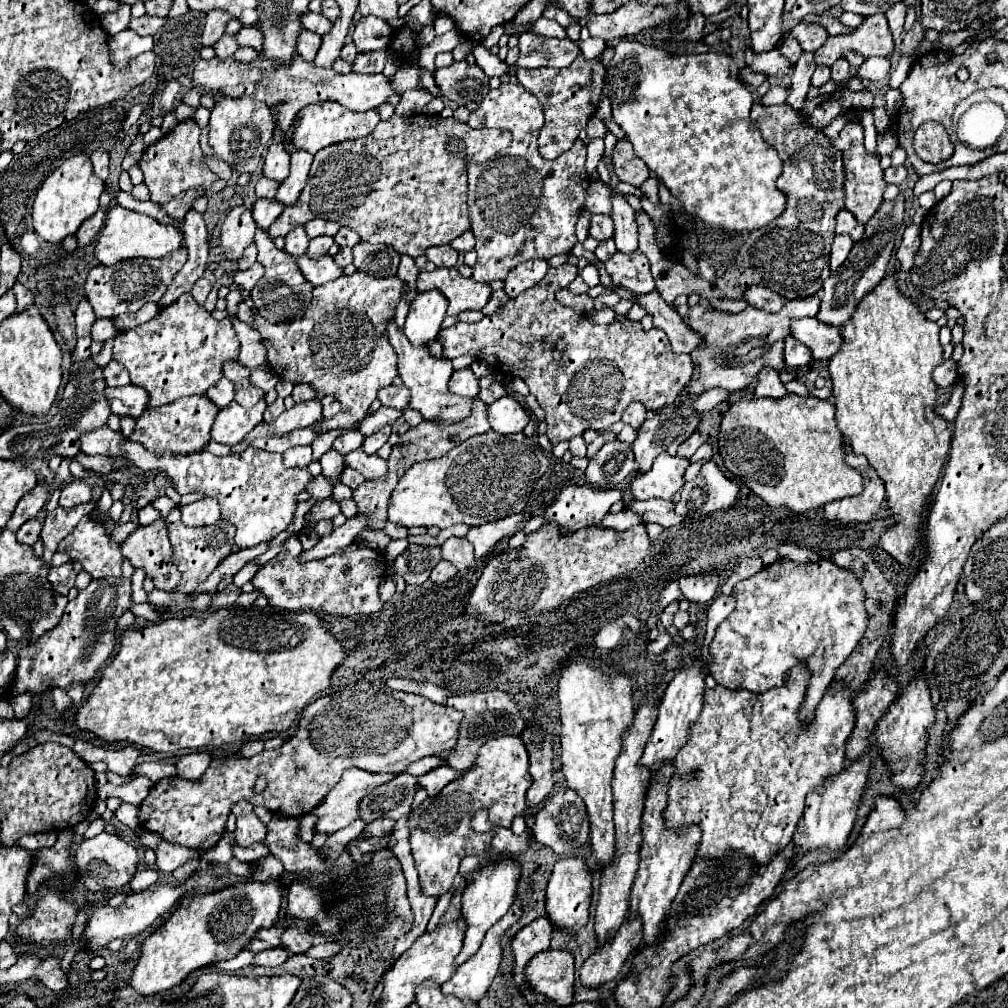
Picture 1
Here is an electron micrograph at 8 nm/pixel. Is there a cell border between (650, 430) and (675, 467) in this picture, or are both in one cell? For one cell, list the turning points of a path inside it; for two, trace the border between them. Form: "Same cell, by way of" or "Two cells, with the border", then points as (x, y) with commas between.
Two cells, with the border (637, 473), (648, 473), (649, 469), (653, 466), (654, 460), (661, 453), (668, 453), (672, 456), (677, 454)

